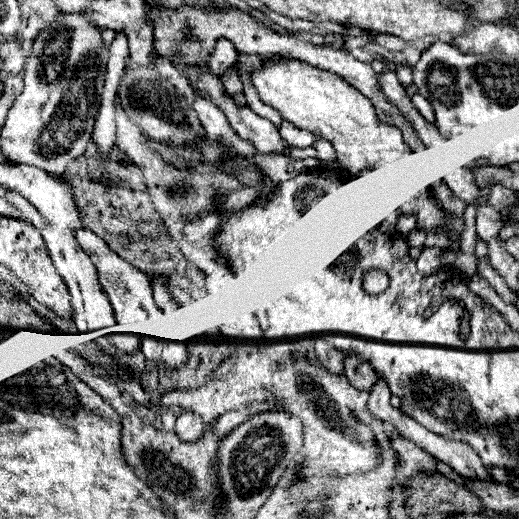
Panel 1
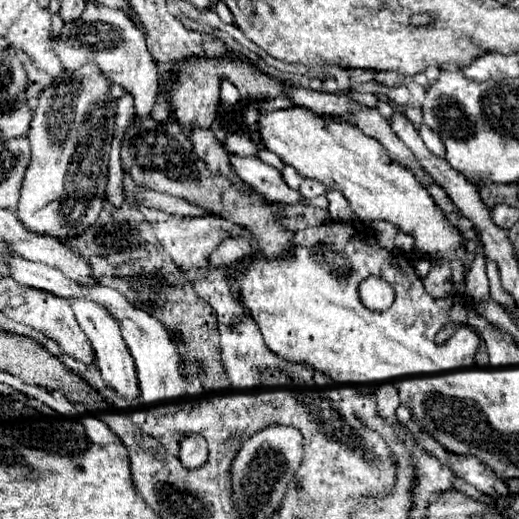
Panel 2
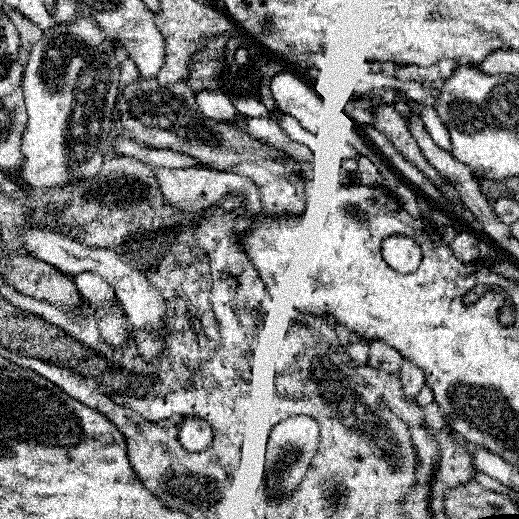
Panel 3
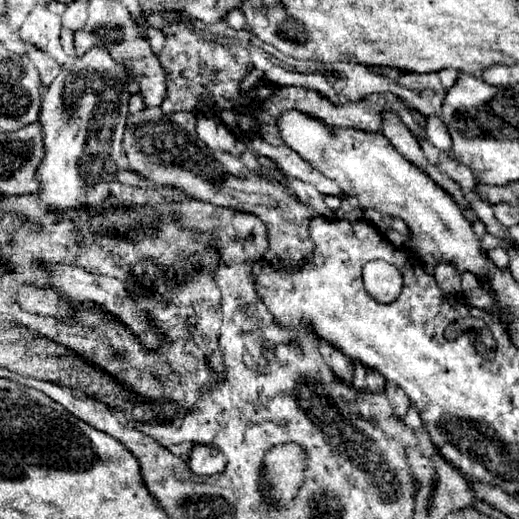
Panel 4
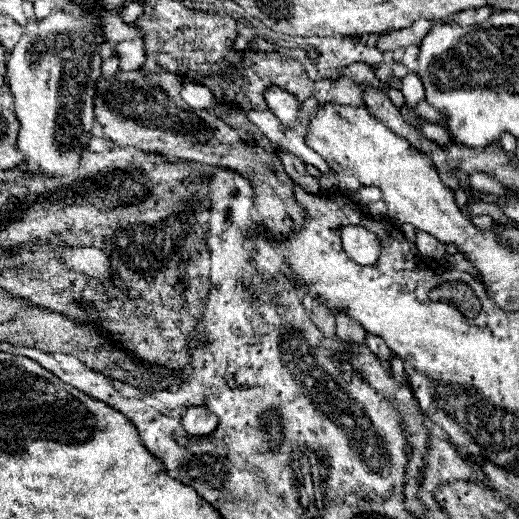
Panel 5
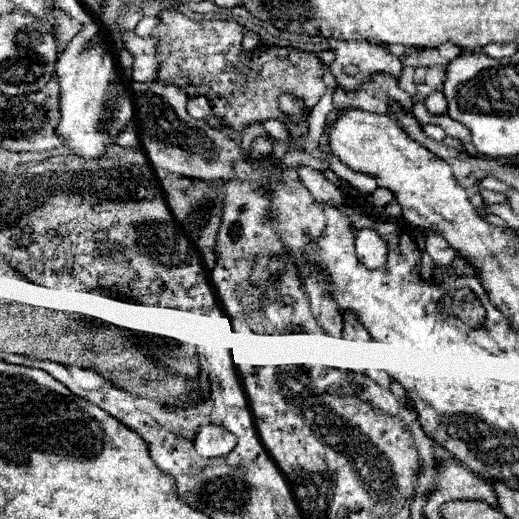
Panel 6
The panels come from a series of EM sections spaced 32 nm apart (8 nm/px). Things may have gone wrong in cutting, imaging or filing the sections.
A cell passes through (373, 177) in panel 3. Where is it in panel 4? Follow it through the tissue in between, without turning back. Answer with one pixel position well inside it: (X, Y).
(351, 211)

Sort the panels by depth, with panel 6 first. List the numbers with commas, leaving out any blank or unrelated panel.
6, 5, 4, 3, 2, 1

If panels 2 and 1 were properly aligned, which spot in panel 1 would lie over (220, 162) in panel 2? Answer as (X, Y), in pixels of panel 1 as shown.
(218, 115)

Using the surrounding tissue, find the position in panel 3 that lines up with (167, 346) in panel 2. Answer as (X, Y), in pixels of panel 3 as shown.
(159, 300)

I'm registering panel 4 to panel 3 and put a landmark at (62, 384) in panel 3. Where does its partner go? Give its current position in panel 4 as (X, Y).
(68, 406)

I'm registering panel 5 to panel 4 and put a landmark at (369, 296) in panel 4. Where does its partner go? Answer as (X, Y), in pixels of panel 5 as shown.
(350, 259)

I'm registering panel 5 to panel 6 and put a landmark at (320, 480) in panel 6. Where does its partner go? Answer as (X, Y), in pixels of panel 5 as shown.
(319, 451)

